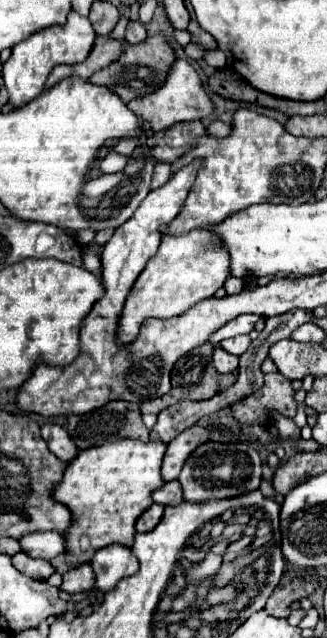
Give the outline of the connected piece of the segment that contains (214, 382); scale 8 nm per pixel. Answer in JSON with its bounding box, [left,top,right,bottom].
[141,342,221,414]

